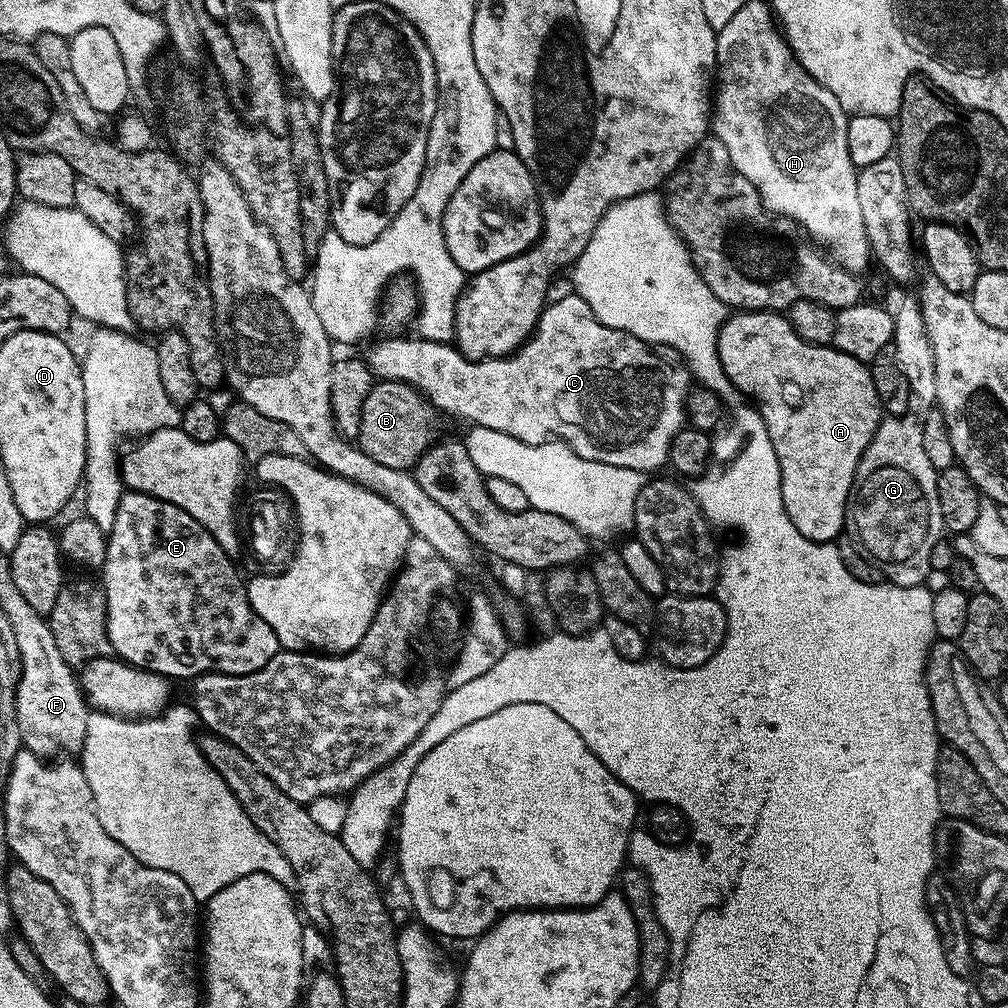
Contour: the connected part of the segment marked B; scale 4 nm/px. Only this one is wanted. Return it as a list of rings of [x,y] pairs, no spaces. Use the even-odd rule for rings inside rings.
[[[380,380],[373,383],[370,394],[366,394],[360,419],[358,446],[374,462],[390,466],[394,470],[412,470],[420,460],[420,455],[434,443],[432,427],[438,413],[415,388],[402,382]]]

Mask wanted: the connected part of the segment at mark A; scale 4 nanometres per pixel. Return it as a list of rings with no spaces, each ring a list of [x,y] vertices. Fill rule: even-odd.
[[[740,310],[735,314],[729,315],[719,332],[716,333],[716,345],[718,346],[720,366],[724,373],[728,375],[728,381],[736,387],[737,393],[743,394],[743,392],[752,391],[753,398],[751,397],[751,399],[754,401],[761,418],[766,422],[766,430],[770,434],[770,442],[774,446],[774,454],[778,454],[780,481],[782,482],[782,502],[790,522],[794,522],[794,526],[807,540],[813,540],[816,544],[826,544],[835,541],[845,531],[844,515],[848,505],[850,486],[854,482],[854,474],[858,470],[858,462],[862,458],[866,446],[874,438],[876,428],[880,425],[882,419],[882,405],[878,394],[874,390],[874,382],[872,381],[869,365],[850,354],[839,352],[834,346],[807,344],[793,330],[792,323],[788,321],[787,315],[781,314],[776,310]]]

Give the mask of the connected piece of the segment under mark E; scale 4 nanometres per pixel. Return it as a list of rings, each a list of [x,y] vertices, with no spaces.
[[[125,491],[118,502],[112,531],[106,536],[102,565],[102,573],[104,572],[102,585],[107,604],[106,640],[109,645],[112,643],[113,650],[111,649],[111,651],[125,664],[133,664],[136,668],[146,668],[150,672],[157,672],[160,676],[169,677],[173,681],[188,679],[191,681],[197,676],[203,676],[210,672],[221,672],[227,676],[245,676],[251,672],[262,670],[262,666],[266,666],[266,662],[270,662],[270,658],[274,658],[277,652],[281,651],[281,646],[274,630],[270,630],[270,626],[266,626],[266,622],[262,622],[262,618],[258,618],[258,614],[250,606],[245,581],[243,579],[240,581],[240,576],[236,573],[236,568],[232,563],[234,563],[233,557],[225,554],[222,546],[218,546],[216,539],[193,516],[186,514],[186,510],[165,500],[148,496],[144,492]]]

